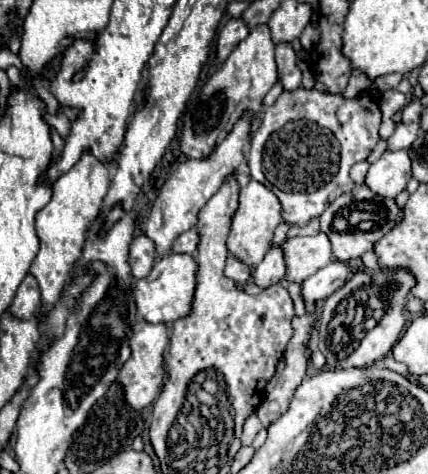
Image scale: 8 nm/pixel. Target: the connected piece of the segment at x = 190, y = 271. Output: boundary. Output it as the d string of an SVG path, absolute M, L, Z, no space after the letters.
M171 253L157 259L153 271L147 277L135 279L133 297L137 313L149 323L173 323L179 317L185 317L191 311L191 301L195 293L195 275L197 275L197 263L193 255Z

